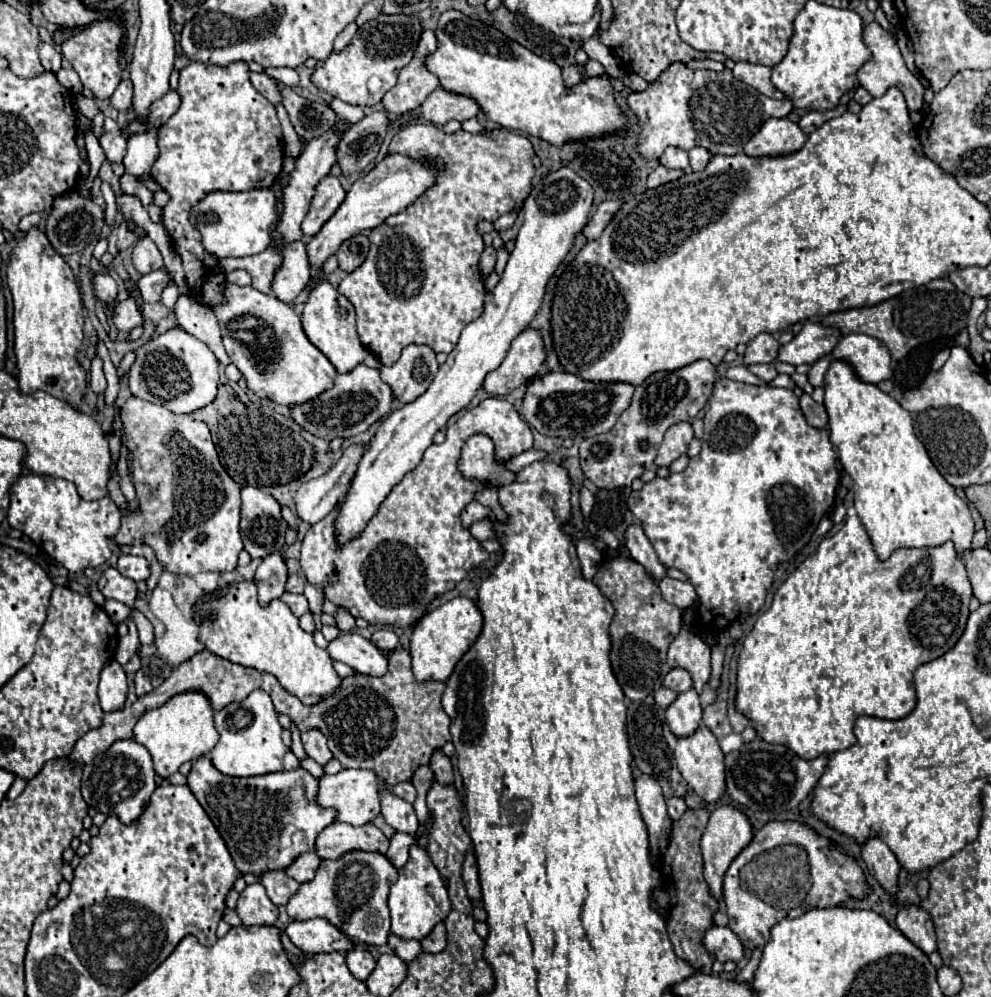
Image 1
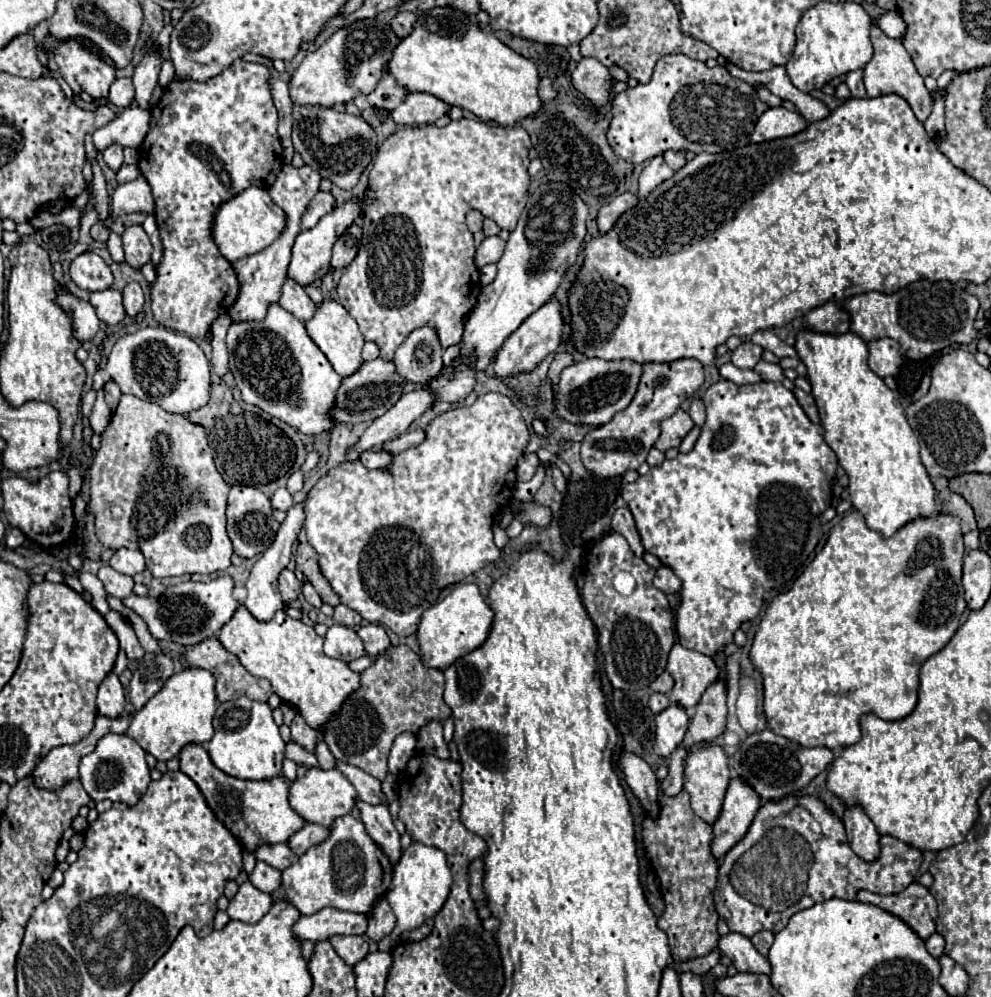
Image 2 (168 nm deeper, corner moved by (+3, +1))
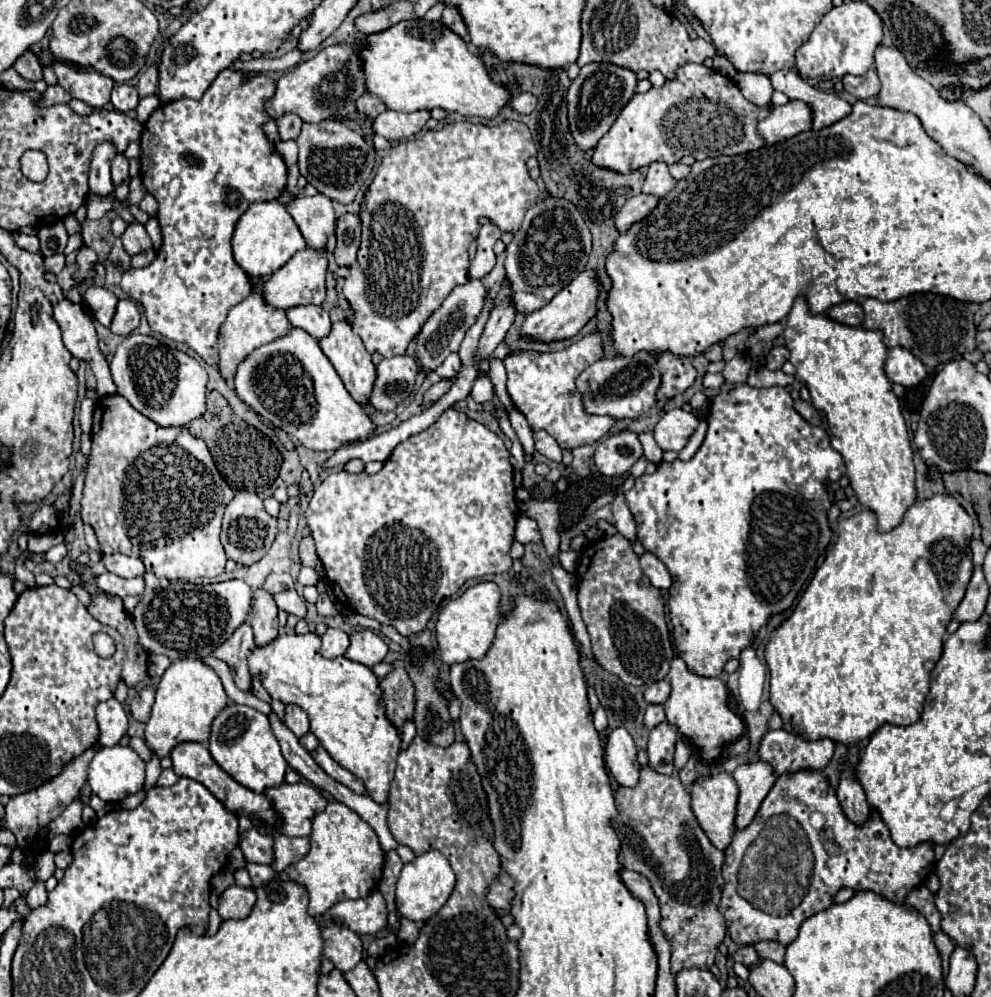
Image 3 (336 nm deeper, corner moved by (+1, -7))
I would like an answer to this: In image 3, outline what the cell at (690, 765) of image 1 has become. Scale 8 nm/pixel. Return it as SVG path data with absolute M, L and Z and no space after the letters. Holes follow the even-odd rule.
M716 772L710 776L700 776L692 786L690 786L690 796L692 796L692 810L696 820L700 822L700 828L704 834L710 838L710 842L718 848L724 850L736 828L734 828L734 816L736 816L736 800L738 800L738 786L732 774L728 772Z

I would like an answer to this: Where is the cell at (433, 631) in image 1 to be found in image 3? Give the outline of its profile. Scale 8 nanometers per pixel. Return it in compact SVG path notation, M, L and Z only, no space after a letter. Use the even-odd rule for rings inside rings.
M480 582L468 588L460 598L450 600L446 606L442 606L436 618L436 640L438 640L440 660L452 666L472 658L478 660L484 658L494 642L496 626L500 622L498 606L500 606L500 592L494 582Z

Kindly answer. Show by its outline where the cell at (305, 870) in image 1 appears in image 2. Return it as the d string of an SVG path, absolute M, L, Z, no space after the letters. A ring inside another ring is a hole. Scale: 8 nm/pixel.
M262 844L254 850L256 860L262 860L278 870L288 868L288 864L292 864L292 860L296 860L296 854L286 846L286 844Z

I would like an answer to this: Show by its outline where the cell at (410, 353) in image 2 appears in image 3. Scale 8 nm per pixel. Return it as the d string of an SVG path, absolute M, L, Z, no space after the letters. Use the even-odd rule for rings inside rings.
M468 280L462 286L456 286L452 290L452 294L442 302L442 306L428 318L428 322L424 324L424 328L420 330L418 338L416 338L416 360L422 366L422 370L426 372L434 372L444 360L446 356L452 352L450 348L450 340L462 340L466 330L476 322L482 304L486 298L486 288L480 280Z

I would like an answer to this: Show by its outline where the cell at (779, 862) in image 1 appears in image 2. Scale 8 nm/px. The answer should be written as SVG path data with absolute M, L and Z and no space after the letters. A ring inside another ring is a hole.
M788 794L778 802L764 802L754 816L746 836L720 858L718 886L714 892L716 912L726 920L732 932L752 938L760 930L780 932L788 920L818 902L830 898L854 900L858 890L870 890L880 896L902 892L914 878L922 864L922 852L900 842L894 836L880 836L880 856L872 862L862 860L848 844L842 820L816 796Z

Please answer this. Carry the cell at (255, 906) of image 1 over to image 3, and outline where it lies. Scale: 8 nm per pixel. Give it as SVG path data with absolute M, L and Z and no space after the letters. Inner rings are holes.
M230 886L222 896L220 896L220 906L218 914L222 920L242 920L250 916L254 908L256 892L252 888L240 888L240 886Z

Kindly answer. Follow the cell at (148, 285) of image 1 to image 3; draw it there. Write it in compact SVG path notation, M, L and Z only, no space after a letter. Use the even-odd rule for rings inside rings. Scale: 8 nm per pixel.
M130 298L120 300L110 330L112 330L114 334L128 336L130 332L134 332L134 330L138 328L138 324L140 324L140 310L138 310L136 302L130 300Z

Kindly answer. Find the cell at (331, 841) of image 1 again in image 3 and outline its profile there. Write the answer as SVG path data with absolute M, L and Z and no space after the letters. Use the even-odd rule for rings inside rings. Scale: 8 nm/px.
M274 836L274 870L280 874L286 866L302 860L306 852L310 850L308 838L290 838L290 836Z

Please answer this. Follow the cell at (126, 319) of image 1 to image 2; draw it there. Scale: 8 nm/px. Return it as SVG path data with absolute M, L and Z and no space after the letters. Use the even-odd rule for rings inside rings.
M106 288L100 292L90 292L90 304L96 308L98 318L108 324L120 324L126 318L124 306L122 306L122 294L118 290Z

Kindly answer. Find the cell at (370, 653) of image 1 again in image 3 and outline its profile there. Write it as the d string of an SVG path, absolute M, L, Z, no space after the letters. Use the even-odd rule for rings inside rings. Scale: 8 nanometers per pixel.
M328 628L326 634L322 636L322 656L324 658L338 658L344 656L346 648L350 646L350 638L344 630L338 628Z

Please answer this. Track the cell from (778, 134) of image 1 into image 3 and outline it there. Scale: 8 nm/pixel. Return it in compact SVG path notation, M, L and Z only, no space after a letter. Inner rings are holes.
M790 100L786 106L776 106L768 118L758 124L758 134L766 144L788 140L812 128L812 112L808 104Z

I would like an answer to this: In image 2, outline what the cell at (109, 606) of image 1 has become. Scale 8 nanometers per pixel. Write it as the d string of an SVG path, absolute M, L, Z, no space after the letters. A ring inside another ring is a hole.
M220 576L210 582L182 582L168 586L162 596L156 600L150 596L128 596L124 604L134 610L148 626L148 632L156 636L158 642L174 642L184 648L192 648L202 640L220 632L220 628L232 618L236 612L236 598L232 596L234 578Z

